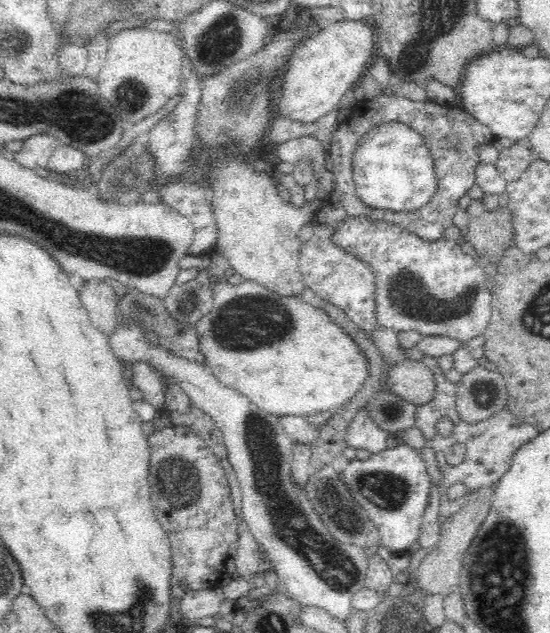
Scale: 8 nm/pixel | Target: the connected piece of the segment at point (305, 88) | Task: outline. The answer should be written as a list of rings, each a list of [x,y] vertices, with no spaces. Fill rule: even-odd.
[[[341,20],[298,44],[280,75],[279,116],[309,125],[336,111],[341,97],[353,89],[376,53],[376,31],[370,21]]]

